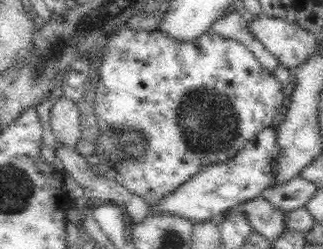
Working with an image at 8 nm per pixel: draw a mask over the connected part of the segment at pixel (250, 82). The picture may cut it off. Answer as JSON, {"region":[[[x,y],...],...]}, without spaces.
{"region":[[[122,26],[114,34],[108,36],[108,40],[102,45],[99,52],[99,63],[95,66],[95,76],[97,76],[97,86],[94,91],[95,95],[95,115],[100,126],[114,127],[114,129],[140,129],[146,137],[148,137],[148,152],[142,160],[138,162],[125,161],[120,164],[120,168],[116,174],[111,177],[116,179],[118,183],[126,186],[130,191],[144,197],[144,200],[155,203],[160,197],[166,193],[172,192],[179,184],[186,182],[194,173],[201,168],[216,161],[228,160],[234,156],[241,148],[250,142],[258,132],[262,132],[265,127],[271,126],[274,118],[278,116],[278,110],[284,102],[284,95],[281,92],[282,85],[272,72],[268,72],[261,67],[261,64],[255,59],[246,47],[242,47],[234,41],[223,40],[216,33],[210,32],[200,36],[200,39],[191,41],[190,43],[176,43],[166,39],[163,34],[159,34],[156,30],[147,31],[146,29],[133,29],[128,26]]]}

